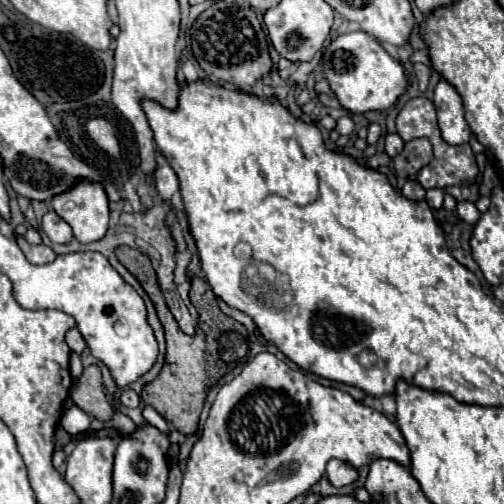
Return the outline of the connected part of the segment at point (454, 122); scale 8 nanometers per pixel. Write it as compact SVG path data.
M440 79L434 87L434 99L432 99L436 113L438 113L438 125L442 139L448 145L462 145L470 139L470 127L464 119L462 99L452 83L446 79Z

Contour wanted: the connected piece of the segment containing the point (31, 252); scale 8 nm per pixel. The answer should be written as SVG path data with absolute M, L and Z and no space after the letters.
M18 237L16 241L18 241L20 249L24 251L26 259L34 265L46 265L46 263L52 263L56 259L56 253L46 245L30 245L24 237Z

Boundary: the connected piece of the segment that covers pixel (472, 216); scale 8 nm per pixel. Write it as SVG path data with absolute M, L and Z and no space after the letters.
M458 201L458 207L456 207L456 211L458 211L458 215L466 221L466 223L470 223L470 225L474 225L474 221L478 221L478 209L474 207L474 203L470 203L470 201Z

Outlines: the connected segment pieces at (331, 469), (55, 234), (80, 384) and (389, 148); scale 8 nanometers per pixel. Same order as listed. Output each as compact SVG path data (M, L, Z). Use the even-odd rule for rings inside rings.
M330 461L326 467L326 477L330 479L332 485L342 487L342 485L350 485L358 479L358 471L350 465L346 465L344 461Z
M54 211L44 215L42 231L48 235L52 243L70 243L74 239L70 225L66 225L66 221L62 221Z
M98 365L84 367L82 375L76 379L76 383L72 387L72 401L76 407L80 407L82 411L90 413L92 417L96 417L100 421L112 419L114 409L104 393L102 373L100 373Z
M398 133L386 135L386 139L384 139L384 149L386 149L388 157L396 157L396 155L404 149L404 143L402 143L402 139L398 137Z

